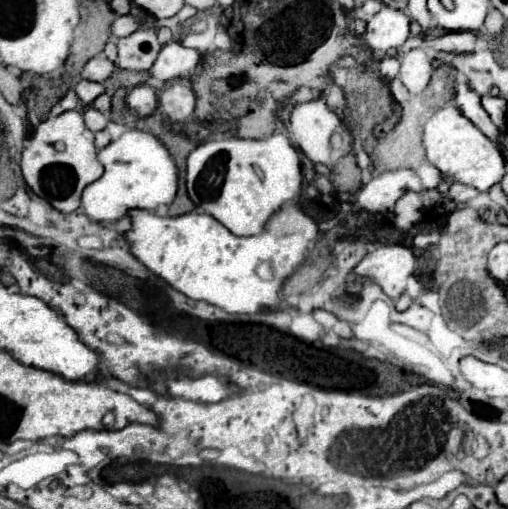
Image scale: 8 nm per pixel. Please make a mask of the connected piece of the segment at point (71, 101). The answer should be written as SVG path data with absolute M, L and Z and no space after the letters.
M68 90L68 94L58 104L52 106L52 116L58 116L58 114L68 112L68 110L76 110L76 108L80 108L80 98L76 96L74 90Z

